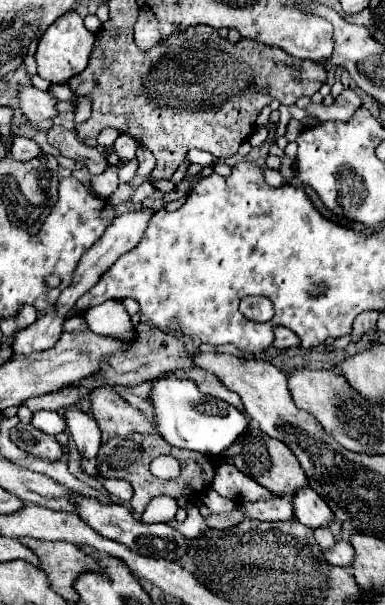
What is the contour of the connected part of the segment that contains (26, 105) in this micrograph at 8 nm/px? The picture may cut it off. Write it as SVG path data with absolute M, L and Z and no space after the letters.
M27 86L21 90L19 96L19 108L29 120L43 120L43 118L55 118L57 112L57 98L51 92L41 92L33 86Z

